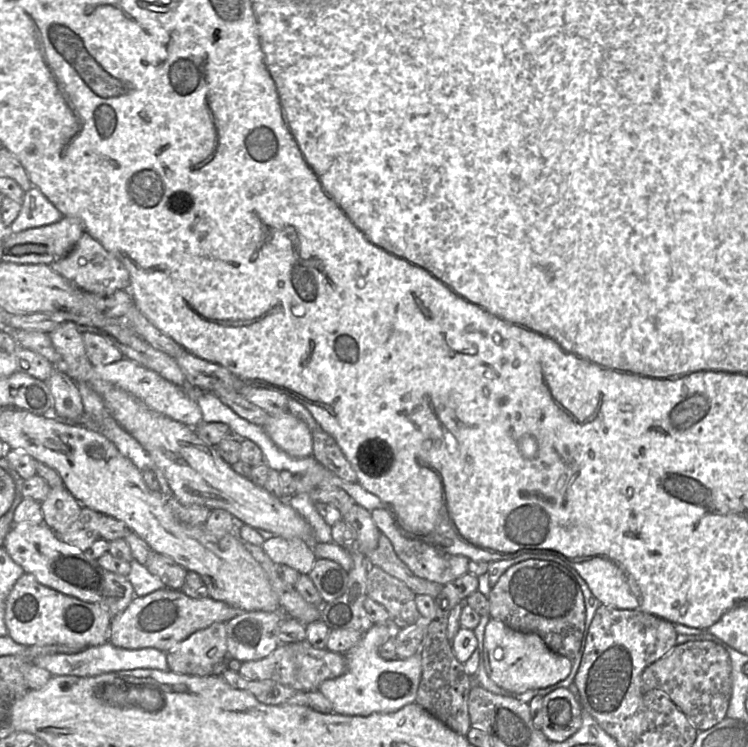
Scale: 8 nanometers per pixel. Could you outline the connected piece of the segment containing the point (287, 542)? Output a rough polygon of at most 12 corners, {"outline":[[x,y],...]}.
{"outline":[[273,536],[261,548],[274,563],[308,574],[316,561],[297,537]]}

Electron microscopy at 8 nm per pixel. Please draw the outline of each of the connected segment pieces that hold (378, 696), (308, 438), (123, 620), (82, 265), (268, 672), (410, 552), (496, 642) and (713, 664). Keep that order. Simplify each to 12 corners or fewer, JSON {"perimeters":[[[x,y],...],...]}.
{"perimeters":[[[374,624],[317,691],[333,713],[391,713],[415,702],[421,646],[384,660],[395,626]],[[270,414],[263,429],[294,458],[313,455],[311,430],[291,414]],[[164,587],[113,616],[108,641],[166,653],[244,611]],[[86,232],[49,266],[99,296],[127,290],[124,265]],[[292,643],[260,660],[241,662],[249,680],[295,686]],[[385,508],[371,512],[397,557],[418,577],[445,585],[469,559],[404,537]],[[493,618],[488,677],[513,695],[557,684],[573,660]],[[710,640],[676,645],[641,675],[698,731],[727,717],[730,656]]]}

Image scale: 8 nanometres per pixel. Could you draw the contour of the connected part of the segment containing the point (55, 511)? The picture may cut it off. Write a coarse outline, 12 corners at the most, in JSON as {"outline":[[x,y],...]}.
{"outline":[[51,488],[40,503],[43,524],[56,535],[79,516],[66,488]]}

